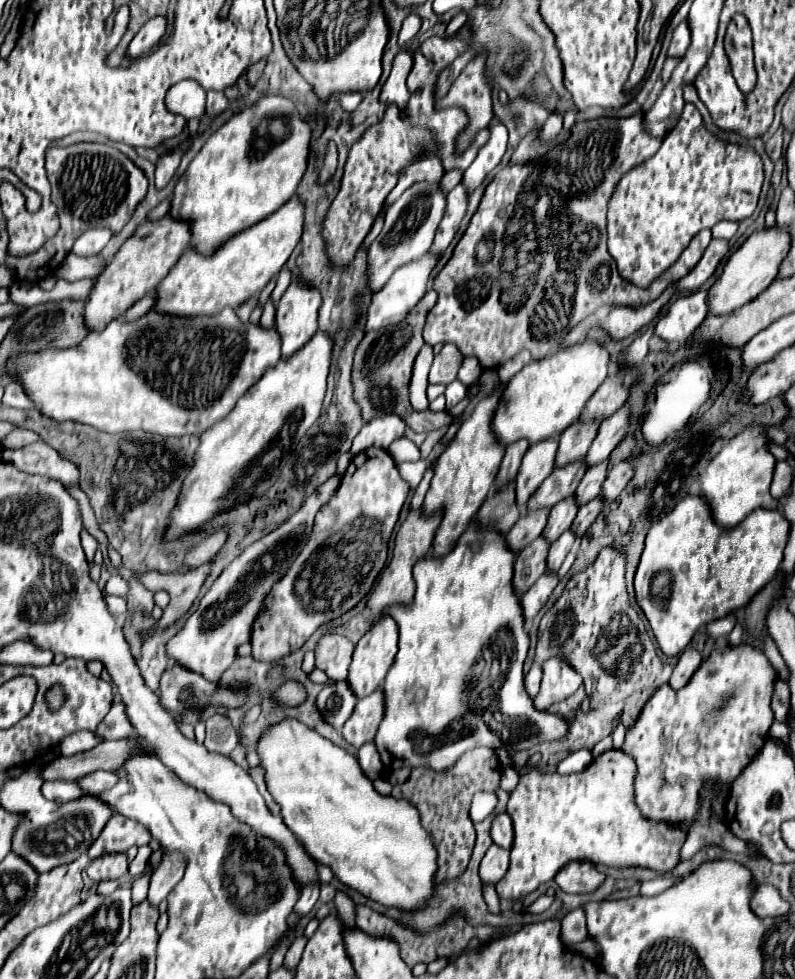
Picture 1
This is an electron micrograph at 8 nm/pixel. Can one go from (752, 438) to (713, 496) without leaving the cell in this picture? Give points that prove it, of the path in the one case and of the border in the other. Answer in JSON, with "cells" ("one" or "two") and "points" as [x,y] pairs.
{"cells":"one","points":[[737,469]]}

